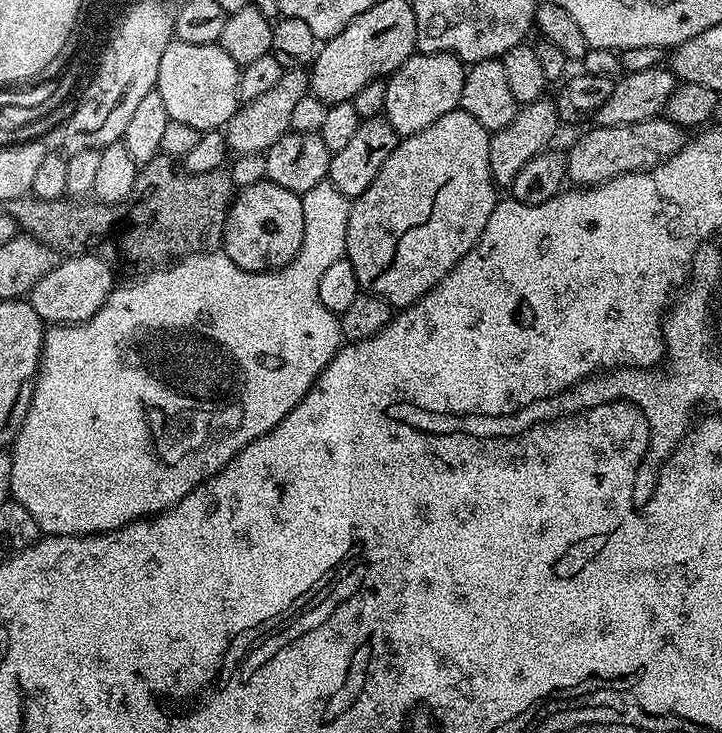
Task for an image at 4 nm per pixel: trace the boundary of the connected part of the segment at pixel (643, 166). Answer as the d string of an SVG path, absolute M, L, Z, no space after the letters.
M653 118L626 126L592 126L585 136L580 136L566 152L567 179L576 186L599 186L627 172L643 172L662 164L682 150L686 142L685 129L666 118Z

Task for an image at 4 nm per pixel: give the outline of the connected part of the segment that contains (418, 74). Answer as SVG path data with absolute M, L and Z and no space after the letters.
M416 52L398 70L387 77L386 80L386 102L382 113L385 120L390 122L390 126L396 132L397 137L413 136L418 134L418 130L426 130L442 114L450 114L457 111L464 85L465 65L456 56L451 56L445 52Z

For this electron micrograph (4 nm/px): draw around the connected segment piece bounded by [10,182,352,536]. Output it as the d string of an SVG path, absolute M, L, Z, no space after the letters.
M319 184L302 196L302 246L292 263L277 272L247 272L230 262L223 251L198 252L195 256L186 256L147 273L137 279L140 280L137 284L128 284L125 288L113 287L103 306L84 323L52 326L45 331L40 370L36 373L32 389L32 404L10 448L11 499L17 500L26 506L26 510L30 510L30 514L34 514L34 522L38 522L41 533L50 536L92 536L95 532L113 532L134 520L165 512L182 502L182 498L190 494L194 486L218 475L245 446L254 442L254 438L262 438L262 434L274 430L274 426L278 426L278 422L282 422L282 418L286 418L286 414L290 414L290 410L302 402L304 395L314 386L318 374L326 370L342 347L339 315L322 306L322 298L318 298L318 282L333 262L345 259L346 226L351 209L352 200L333 184Z

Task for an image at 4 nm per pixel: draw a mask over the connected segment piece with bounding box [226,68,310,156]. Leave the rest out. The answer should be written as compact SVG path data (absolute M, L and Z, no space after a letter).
M290 68L284 71L270 90L258 94L258 98L245 100L237 107L226 125L226 144L233 153L242 156L263 154L268 151L278 138L290 131L292 123L290 114L294 114L294 106L310 92L310 76L305 69Z

